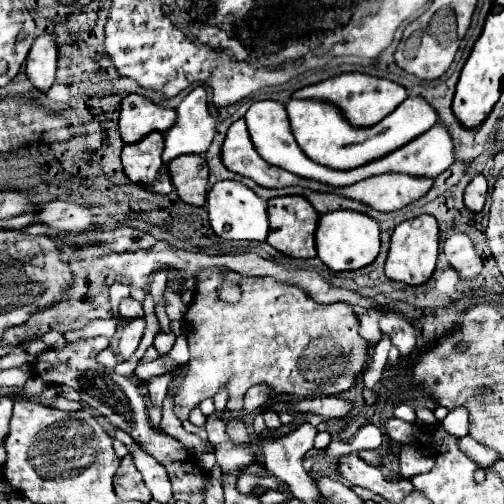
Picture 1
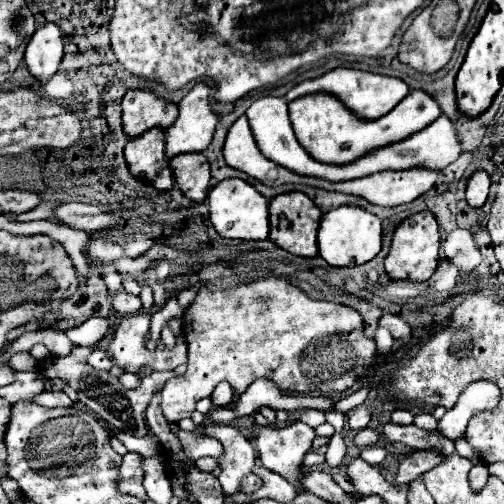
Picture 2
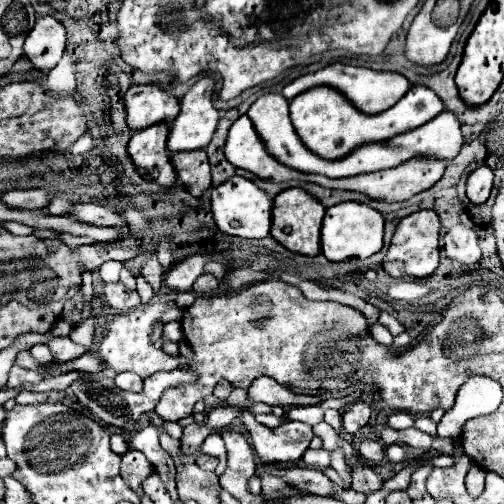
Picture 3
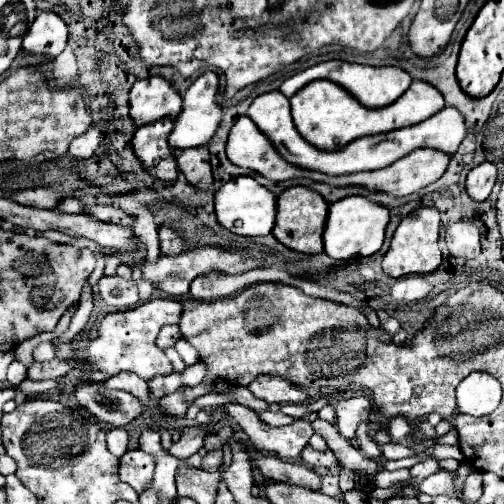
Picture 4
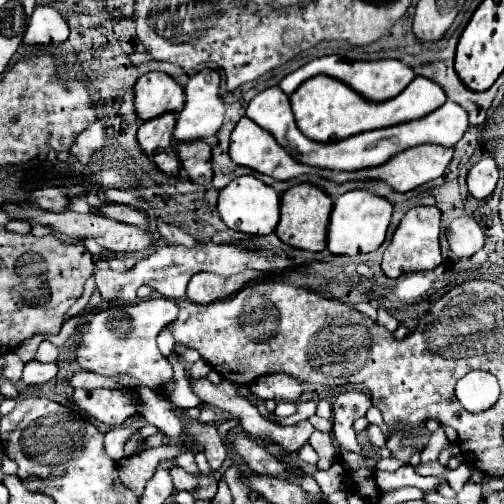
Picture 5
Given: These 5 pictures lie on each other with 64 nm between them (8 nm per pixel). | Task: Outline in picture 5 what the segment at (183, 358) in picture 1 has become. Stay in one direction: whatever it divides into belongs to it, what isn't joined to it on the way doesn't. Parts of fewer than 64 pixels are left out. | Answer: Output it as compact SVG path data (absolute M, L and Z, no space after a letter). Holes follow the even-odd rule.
M148 298L134 304L120 304L98 310L92 314L90 322L80 326L76 362L80 368L96 372L100 376L126 372L140 386L146 386L150 390L162 390L172 380L172 364L160 354L156 346L156 336L174 318L176 304L168 298Z

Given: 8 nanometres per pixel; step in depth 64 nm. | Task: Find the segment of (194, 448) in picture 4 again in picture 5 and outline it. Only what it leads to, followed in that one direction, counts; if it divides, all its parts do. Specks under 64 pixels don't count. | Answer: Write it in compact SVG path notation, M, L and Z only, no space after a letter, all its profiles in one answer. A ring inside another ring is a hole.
M162 444L158 448L146 448L144 452L140 452L140 456L130 456L130 458L122 458L120 460L120 480L126 488L130 488L136 498L142 496L146 482L154 476L156 466L162 460L170 460L174 456L180 454L182 448L178 446L170 446L170 444Z

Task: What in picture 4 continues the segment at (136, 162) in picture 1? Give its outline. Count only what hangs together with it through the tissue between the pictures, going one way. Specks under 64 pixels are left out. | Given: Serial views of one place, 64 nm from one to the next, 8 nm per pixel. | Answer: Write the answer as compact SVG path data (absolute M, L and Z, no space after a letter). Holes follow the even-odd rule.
M162 118L152 124L144 124L136 130L132 138L132 148L142 160L144 168L160 180L176 180L178 164L168 144L172 132L172 120Z

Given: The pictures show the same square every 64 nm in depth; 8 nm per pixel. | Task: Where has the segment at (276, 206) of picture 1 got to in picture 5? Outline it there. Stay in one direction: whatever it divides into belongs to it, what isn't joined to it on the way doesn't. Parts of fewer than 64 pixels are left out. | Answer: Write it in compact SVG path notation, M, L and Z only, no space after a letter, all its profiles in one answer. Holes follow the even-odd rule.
M296 184L290 190L282 194L282 210L280 210L280 224L276 226L276 234L282 242L310 250L310 252L322 252L326 250L326 230L330 222L332 212L332 198L322 188L314 184Z

